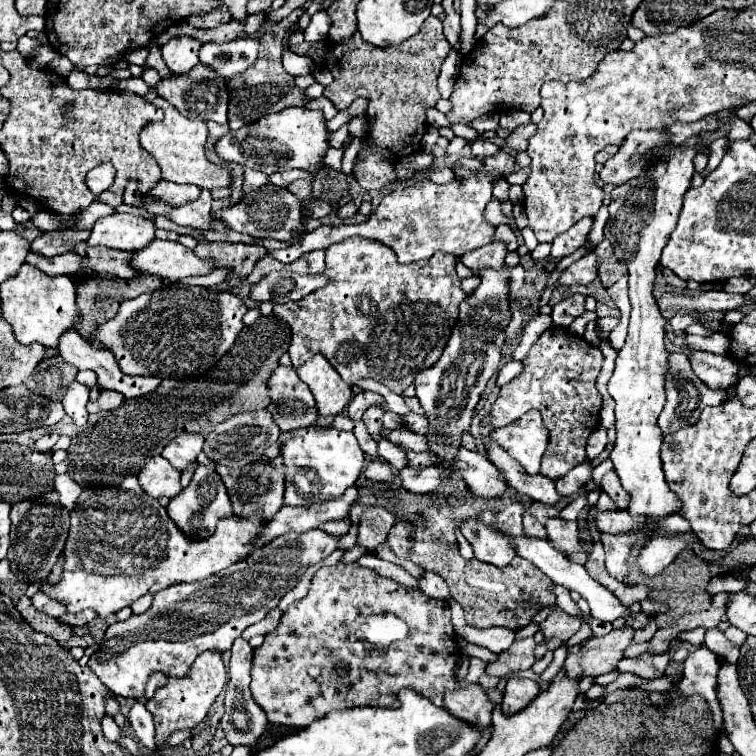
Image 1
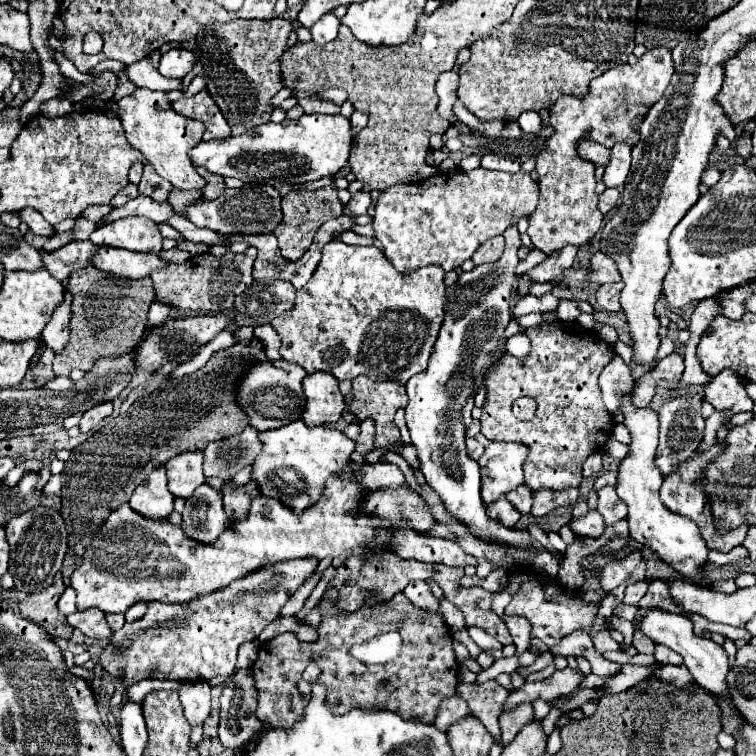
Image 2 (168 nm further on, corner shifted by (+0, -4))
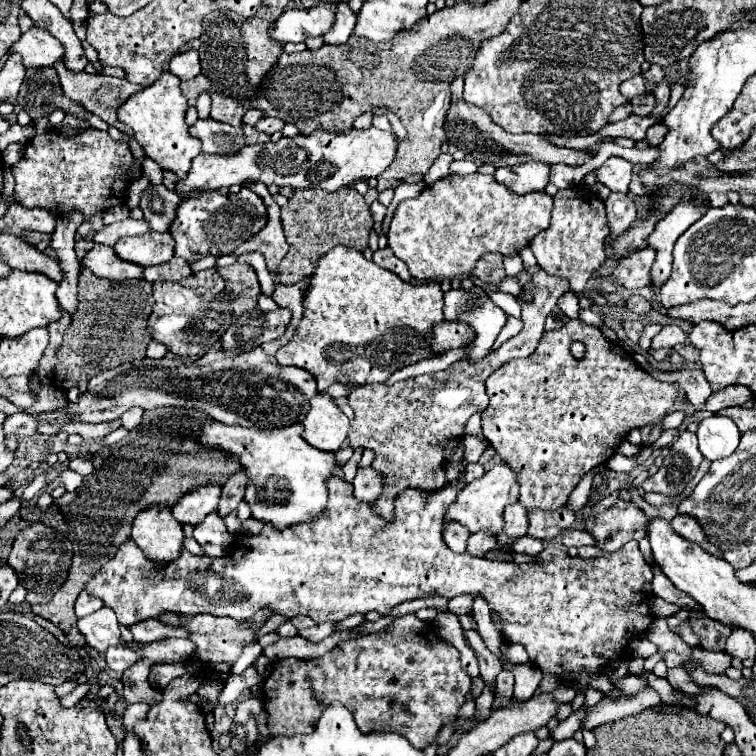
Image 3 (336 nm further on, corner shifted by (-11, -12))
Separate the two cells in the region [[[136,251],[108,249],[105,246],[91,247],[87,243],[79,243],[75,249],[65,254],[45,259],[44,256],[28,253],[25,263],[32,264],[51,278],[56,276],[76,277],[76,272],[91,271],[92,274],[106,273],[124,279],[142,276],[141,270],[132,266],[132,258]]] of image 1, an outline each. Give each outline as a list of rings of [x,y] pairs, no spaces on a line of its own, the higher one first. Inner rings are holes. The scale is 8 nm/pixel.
[[[79,243],[74,250],[88,257],[85,270],[94,270],[90,272],[92,274],[106,273],[124,279],[144,275],[141,270],[132,266],[136,251],[108,249],[105,246],[91,247],[87,243]]]
[[[32,251],[28,253],[25,263],[32,264],[36,268],[40,269],[44,274],[48,274],[51,278],[56,276],[69,276],[71,278],[76,277],[76,272],[84,272],[85,263],[87,263],[88,257],[81,255],[81,253],[66,252],[65,254],[59,254],[59,256],[52,257],[51,259],[45,259],[44,256],[34,254]]]

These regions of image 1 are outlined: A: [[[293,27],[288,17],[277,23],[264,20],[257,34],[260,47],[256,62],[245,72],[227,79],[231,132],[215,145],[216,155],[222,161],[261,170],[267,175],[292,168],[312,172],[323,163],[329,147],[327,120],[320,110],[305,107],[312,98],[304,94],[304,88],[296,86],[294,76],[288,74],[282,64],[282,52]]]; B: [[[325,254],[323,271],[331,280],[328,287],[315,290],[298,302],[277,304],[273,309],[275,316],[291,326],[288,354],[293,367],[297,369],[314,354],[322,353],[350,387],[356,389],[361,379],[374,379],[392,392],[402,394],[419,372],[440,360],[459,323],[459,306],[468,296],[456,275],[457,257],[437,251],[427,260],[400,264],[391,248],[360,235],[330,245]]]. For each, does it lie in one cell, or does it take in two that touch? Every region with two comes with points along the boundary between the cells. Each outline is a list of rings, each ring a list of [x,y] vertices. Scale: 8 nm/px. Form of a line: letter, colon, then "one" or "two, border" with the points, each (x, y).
A: two, border (304, 107), (298, 105), (287, 106), (278, 111), (267, 113), (231, 131)
B: one

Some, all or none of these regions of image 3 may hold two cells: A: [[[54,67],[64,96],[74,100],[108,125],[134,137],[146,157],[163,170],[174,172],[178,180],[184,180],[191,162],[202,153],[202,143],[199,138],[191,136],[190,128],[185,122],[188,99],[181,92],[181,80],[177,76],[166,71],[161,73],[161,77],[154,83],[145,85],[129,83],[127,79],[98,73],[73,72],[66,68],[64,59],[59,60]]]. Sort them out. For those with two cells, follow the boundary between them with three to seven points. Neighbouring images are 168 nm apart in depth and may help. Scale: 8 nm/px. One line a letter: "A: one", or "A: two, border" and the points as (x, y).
A: two, border (147, 87), (133, 93), (116, 110), (116, 116), (130, 129), (134, 136)

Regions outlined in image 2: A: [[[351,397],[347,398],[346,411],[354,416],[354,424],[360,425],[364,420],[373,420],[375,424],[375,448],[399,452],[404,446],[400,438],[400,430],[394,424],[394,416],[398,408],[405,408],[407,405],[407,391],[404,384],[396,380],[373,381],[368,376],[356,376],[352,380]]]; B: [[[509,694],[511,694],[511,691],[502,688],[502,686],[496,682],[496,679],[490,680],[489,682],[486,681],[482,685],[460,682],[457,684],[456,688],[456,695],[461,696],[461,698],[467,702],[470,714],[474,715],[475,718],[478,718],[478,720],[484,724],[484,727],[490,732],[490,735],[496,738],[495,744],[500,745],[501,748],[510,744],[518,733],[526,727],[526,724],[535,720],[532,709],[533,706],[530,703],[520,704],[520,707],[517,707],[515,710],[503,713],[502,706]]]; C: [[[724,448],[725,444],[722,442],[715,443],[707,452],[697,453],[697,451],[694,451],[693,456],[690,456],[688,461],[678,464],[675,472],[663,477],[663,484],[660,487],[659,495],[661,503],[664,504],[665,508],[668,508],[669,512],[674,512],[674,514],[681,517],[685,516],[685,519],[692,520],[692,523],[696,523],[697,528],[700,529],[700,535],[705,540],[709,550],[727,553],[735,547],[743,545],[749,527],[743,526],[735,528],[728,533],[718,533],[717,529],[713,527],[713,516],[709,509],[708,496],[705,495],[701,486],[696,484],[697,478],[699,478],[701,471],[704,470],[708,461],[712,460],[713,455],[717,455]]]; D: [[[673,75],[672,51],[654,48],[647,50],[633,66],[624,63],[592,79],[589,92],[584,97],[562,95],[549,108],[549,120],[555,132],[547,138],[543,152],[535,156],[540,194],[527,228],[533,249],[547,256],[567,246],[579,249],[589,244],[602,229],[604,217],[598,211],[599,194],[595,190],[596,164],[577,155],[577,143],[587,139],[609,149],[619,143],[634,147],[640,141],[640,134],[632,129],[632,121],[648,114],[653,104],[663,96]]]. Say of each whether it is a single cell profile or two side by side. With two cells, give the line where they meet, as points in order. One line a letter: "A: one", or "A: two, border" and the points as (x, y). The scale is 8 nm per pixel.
A: one
B: two, border (502, 712), (498, 719), (499, 735), (497, 738), (499, 744)
C: one
D: one

